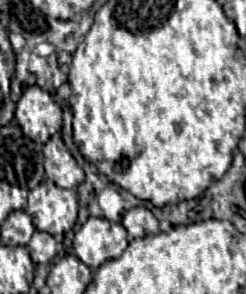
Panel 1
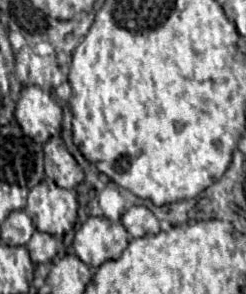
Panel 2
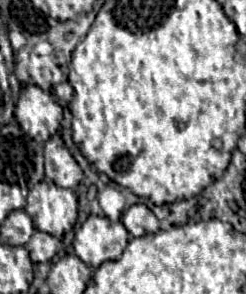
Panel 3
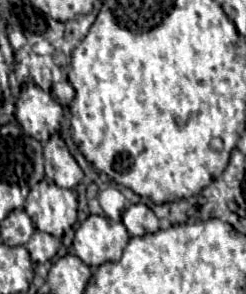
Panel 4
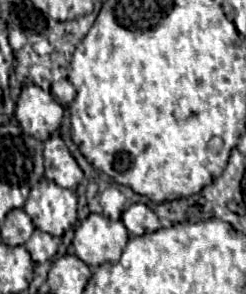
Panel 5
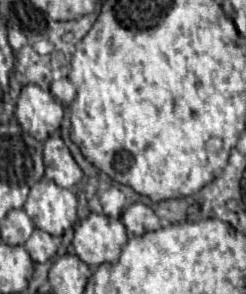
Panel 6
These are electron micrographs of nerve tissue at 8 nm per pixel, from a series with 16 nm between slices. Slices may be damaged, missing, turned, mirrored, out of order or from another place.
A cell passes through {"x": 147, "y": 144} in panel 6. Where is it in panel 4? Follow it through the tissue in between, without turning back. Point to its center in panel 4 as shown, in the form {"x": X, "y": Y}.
{"x": 163, "y": 73}

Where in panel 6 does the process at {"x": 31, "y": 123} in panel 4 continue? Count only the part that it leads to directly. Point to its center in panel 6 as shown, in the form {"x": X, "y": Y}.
{"x": 36, "y": 110}

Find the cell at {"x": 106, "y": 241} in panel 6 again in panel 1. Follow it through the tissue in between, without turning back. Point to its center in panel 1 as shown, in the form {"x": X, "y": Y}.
{"x": 98, "y": 240}

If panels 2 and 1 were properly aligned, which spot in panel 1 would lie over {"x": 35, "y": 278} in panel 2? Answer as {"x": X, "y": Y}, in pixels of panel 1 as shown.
{"x": 35, "y": 278}

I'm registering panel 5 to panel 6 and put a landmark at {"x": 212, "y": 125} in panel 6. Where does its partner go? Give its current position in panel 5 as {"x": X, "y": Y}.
{"x": 212, "y": 125}

